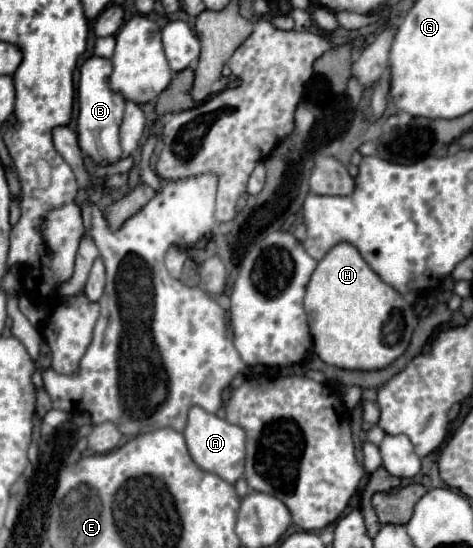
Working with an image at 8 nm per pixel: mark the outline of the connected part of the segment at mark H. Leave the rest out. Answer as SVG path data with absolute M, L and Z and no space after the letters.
M337 243L315 267L305 293L315 353L341 369L383 369L407 349L417 325L411 305L365 263L351 243Z

